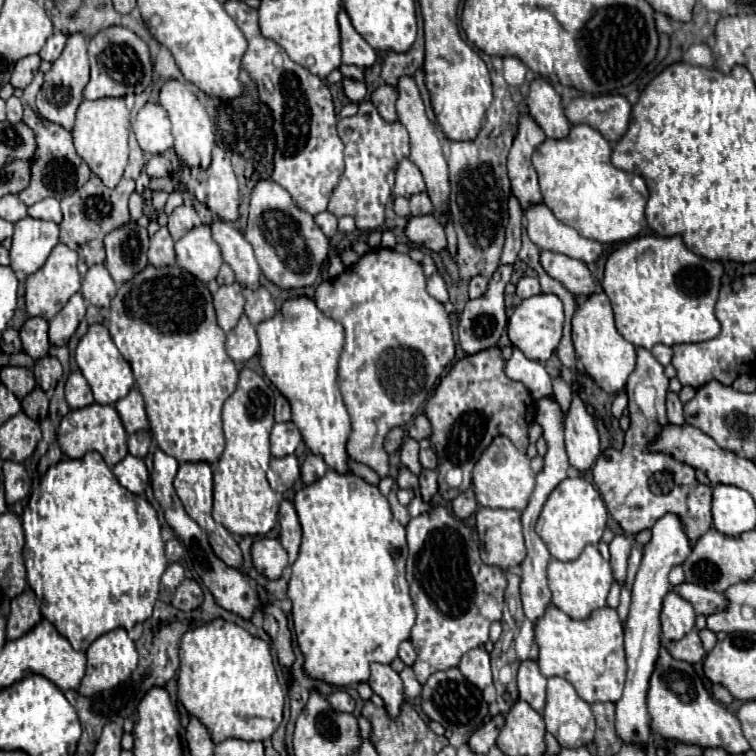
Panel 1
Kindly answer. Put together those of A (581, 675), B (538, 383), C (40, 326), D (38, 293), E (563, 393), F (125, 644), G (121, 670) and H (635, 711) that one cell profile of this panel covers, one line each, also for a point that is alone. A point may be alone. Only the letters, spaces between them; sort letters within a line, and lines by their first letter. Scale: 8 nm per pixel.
A
B
C
D
E
F G
H

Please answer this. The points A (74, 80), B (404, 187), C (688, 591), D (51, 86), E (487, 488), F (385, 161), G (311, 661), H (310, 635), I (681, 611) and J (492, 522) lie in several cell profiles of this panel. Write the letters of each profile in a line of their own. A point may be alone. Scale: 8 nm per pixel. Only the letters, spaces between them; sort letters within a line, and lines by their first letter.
A D
B
C
E
F
G H
I
J

